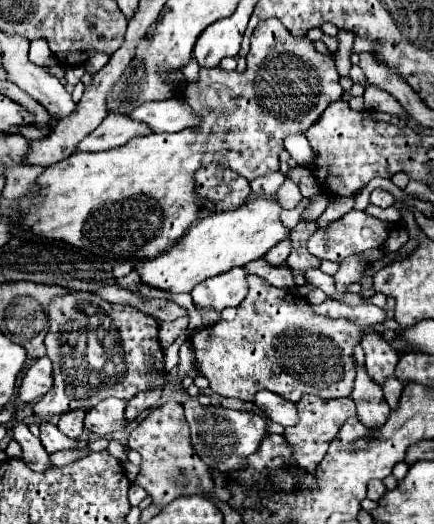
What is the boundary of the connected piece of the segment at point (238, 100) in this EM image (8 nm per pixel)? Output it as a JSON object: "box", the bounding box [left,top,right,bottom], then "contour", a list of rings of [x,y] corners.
{"box":[16,18,342,262],"contour":[[[274,18],[270,20],[262,20],[254,32],[252,32],[252,42],[250,42],[250,52],[248,52],[248,68],[244,74],[240,72],[226,72],[222,68],[202,68],[200,70],[200,82],[198,84],[186,84],[184,90],[182,90],[182,98],[192,106],[194,112],[200,114],[202,118],[202,124],[200,128],[192,130],[192,128],[186,128],[182,132],[176,132],[176,134],[150,134],[150,136],[142,136],[142,138],[134,138],[130,140],[128,144],[120,146],[120,148],[112,148],[112,150],[104,150],[104,152],[74,152],[70,158],[54,164],[54,166],[48,166],[42,176],[38,176],[38,196],[34,196],[34,200],[18,200],[16,202],[16,208],[22,216],[22,226],[28,228],[30,232],[34,232],[36,236],[42,236],[46,240],[60,240],[60,242],[66,242],[66,244],[72,244],[72,246],[78,246],[78,248],[84,248],[88,252],[94,252],[96,256],[102,256],[102,258],[108,258],[108,260],[118,260],[118,262],[126,262],[126,260],[132,260],[132,258],[154,258],[162,252],[166,252],[168,248],[172,248],[182,236],[184,232],[188,230],[188,226],[198,218],[198,198],[194,196],[194,172],[200,168],[200,166],[208,166],[208,164],[226,164],[230,166],[234,172],[238,172],[240,176],[244,176],[246,180],[254,180],[258,176],[264,176],[268,172],[278,172],[278,154],[284,150],[284,138],[288,134],[296,134],[296,132],[306,132],[318,118],[320,114],[326,110],[328,104],[340,100],[342,96],[342,86],[340,86],[340,76],[336,72],[336,66],[334,66],[334,58],[330,54],[320,54],[314,50],[312,42],[308,38],[294,38],[290,36],[290,32]]]}

